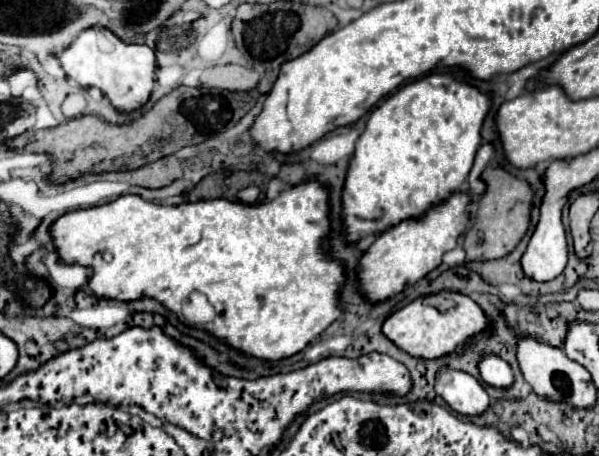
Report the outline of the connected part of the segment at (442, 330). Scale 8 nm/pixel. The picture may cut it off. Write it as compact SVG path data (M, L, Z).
M443 290L441 296L443 298L449 298L449 300L455 300L457 306L441 312L441 310L437 310L433 306L423 304L417 298L417 300L409 302L407 306L403 306L401 310L393 312L383 322L383 334L395 346L399 346L401 350L405 350L407 354L429 360L429 358L437 358L437 356L443 356L443 354L453 352L453 348L457 348L457 344L461 344L469 336L475 336L477 332L483 332L485 330L485 324L487 324L485 314L481 312L481 308L469 296L463 296L459 292L449 292L449 290Z

